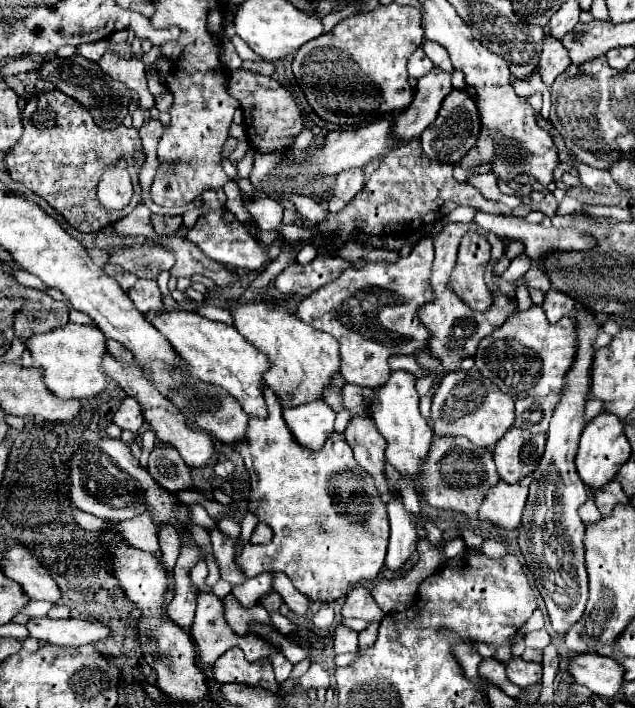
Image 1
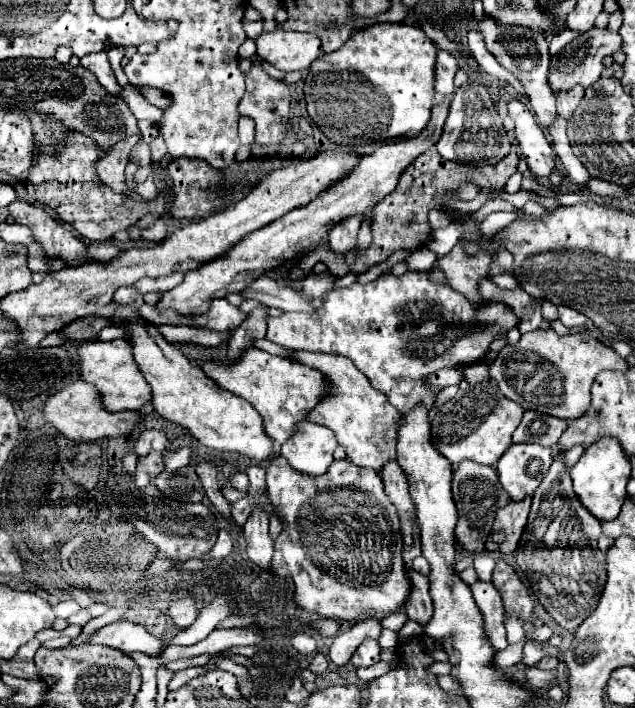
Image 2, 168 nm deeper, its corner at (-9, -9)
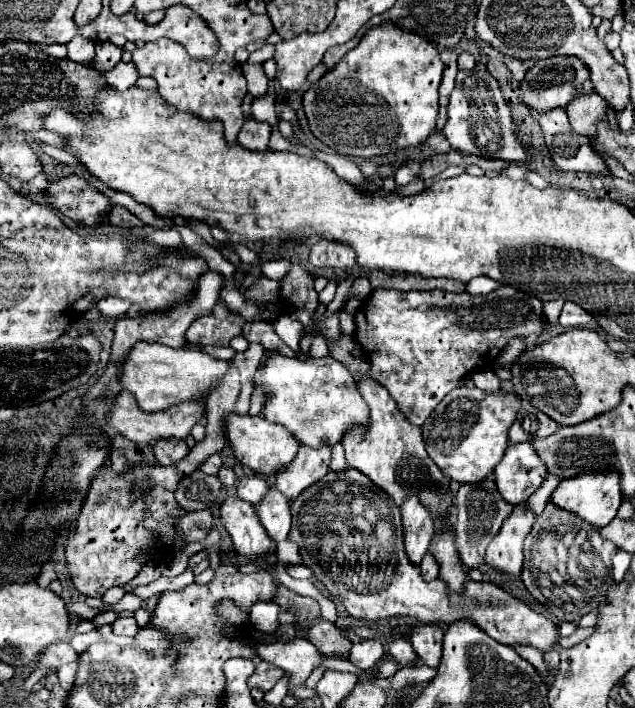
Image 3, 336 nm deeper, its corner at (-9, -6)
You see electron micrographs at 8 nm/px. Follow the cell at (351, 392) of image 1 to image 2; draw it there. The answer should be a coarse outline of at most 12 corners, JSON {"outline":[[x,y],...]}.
{"outline":[[294,352],[336,396],[308,420],[362,468],[396,460],[400,412],[350,358]]}

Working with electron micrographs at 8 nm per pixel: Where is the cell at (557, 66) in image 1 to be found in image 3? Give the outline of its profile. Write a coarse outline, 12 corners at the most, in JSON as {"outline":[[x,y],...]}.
{"outline":[[596,91],[576,95],[566,105],[572,129],[586,137],[604,117],[616,113]]}

